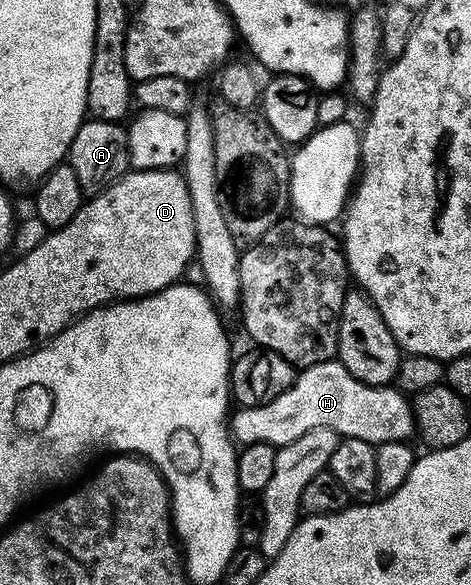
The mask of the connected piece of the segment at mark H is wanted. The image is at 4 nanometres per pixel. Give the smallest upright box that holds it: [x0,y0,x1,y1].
[229,361,417,448]

